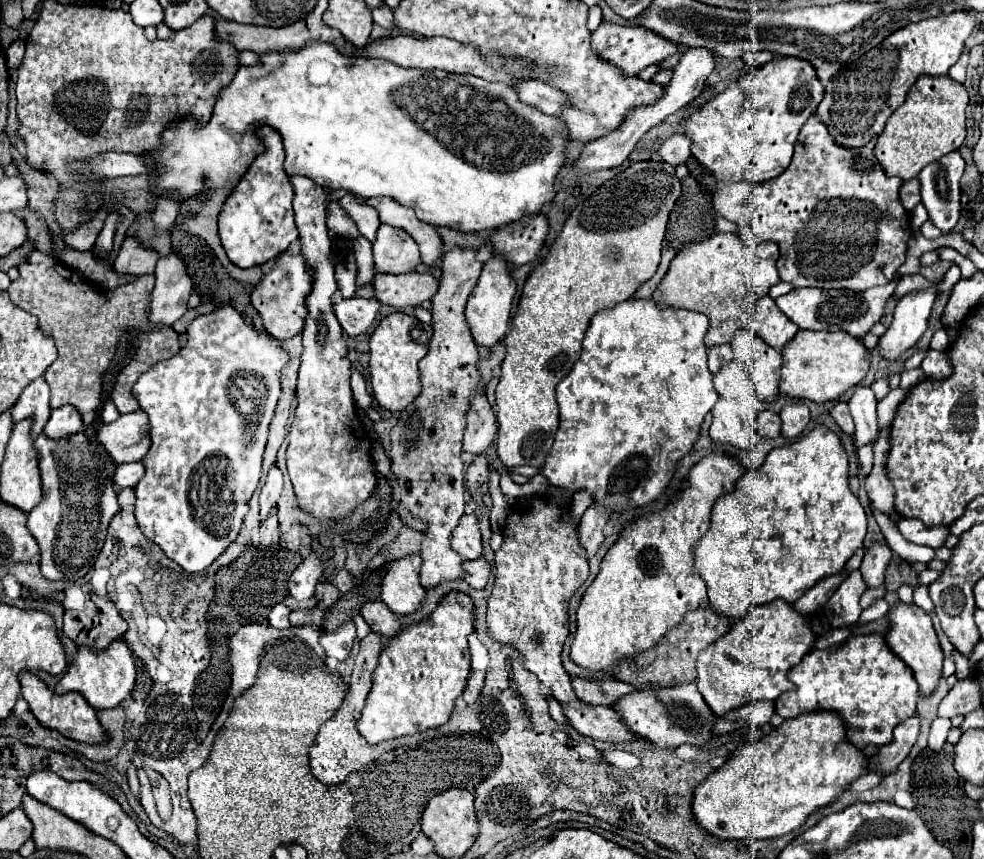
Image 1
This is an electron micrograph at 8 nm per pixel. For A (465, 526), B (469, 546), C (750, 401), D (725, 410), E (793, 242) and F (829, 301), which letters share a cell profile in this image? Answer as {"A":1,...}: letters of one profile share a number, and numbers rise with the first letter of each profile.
{"A":1,"B":1,"C":2,"D":2,"E":3,"F":4}

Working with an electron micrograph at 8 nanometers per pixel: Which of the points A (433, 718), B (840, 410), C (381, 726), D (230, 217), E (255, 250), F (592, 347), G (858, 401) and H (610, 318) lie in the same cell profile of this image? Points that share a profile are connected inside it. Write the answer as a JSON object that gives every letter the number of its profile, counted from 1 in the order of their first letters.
{"A":1,"B":2,"C":1,"D":3,"E":3,"F":4,"G":5,"H":4}

